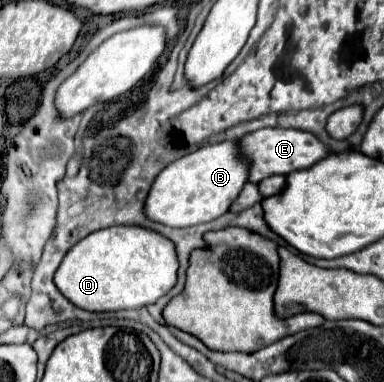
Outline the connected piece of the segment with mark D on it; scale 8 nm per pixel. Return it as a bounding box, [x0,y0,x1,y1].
[55,227,177,311]

